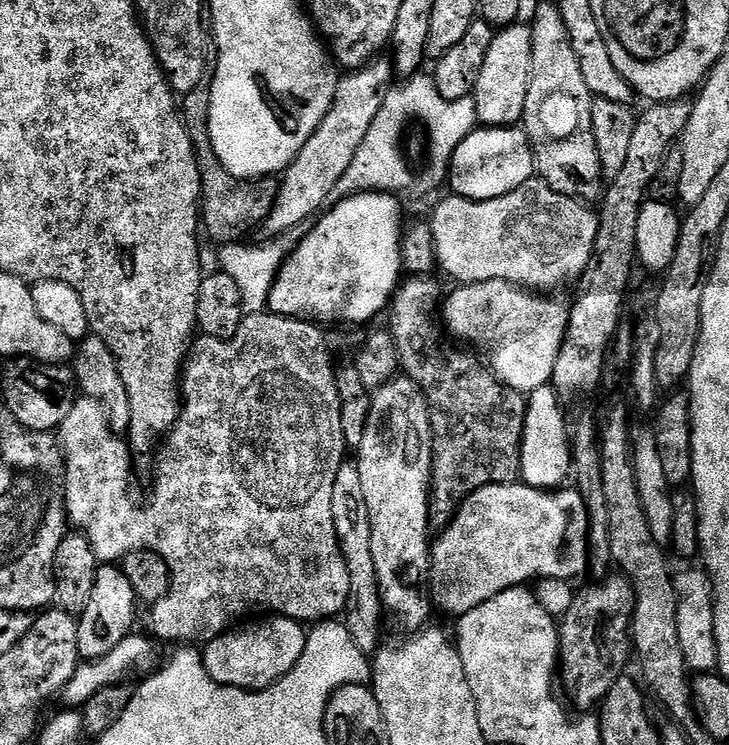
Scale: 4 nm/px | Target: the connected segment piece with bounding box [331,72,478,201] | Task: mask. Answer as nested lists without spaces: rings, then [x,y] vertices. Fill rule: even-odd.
[[[426,72],[416,73],[403,84],[389,87],[382,102],[382,110],[378,110],[378,118],[374,118],[370,130],[366,130],[366,138],[362,138],[362,146],[358,146],[358,154],[354,154],[354,162],[350,162],[346,174],[342,174],[342,178],[338,178],[338,186],[334,186],[331,194],[333,201],[345,200],[347,196],[356,196],[359,192],[384,192],[402,196],[412,186],[416,193],[426,194],[447,183],[454,150],[478,126],[476,101],[473,97],[456,100],[442,98],[435,77],[429,73],[426,75]],[[410,118],[424,122],[430,136],[430,166],[416,181],[406,169],[400,146],[404,128]]]

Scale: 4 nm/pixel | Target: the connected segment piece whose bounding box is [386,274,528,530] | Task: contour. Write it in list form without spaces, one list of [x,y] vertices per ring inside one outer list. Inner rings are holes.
[[[416,274],[411,278],[405,279],[397,288],[396,293],[390,300],[390,307],[387,309],[388,316],[387,327],[390,329],[392,337],[396,339],[396,349],[400,355],[400,367],[403,375],[414,381],[416,385],[424,392],[424,399],[428,401],[428,410],[432,413],[432,487],[430,489],[430,503],[428,505],[428,526],[432,530],[443,530],[448,527],[449,522],[456,516],[456,510],[463,504],[464,499],[470,494],[474,494],[478,490],[482,490],[491,484],[515,484],[520,480],[520,451],[522,450],[522,442],[524,441],[524,423],[526,422],[526,414],[528,413],[528,405],[525,397],[519,392],[515,392],[510,386],[506,386],[503,382],[492,373],[491,367],[486,366],[479,360],[477,353],[472,350],[465,350],[463,347],[452,348],[448,352],[448,348],[444,345],[446,341],[445,333],[442,331],[441,325],[438,323],[438,305],[442,300],[442,291],[434,281],[428,280],[427,275]]]

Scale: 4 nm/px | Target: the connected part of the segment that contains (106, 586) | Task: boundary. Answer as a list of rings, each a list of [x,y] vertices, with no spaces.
[[[108,562],[97,567],[94,578],[94,590],[90,594],[90,602],[86,602],[84,611],[80,613],[78,626],[78,650],[85,661],[97,660],[114,650],[122,638],[133,635],[136,624],[136,607],[138,601],[134,594],[134,586],[126,578],[123,567]]]

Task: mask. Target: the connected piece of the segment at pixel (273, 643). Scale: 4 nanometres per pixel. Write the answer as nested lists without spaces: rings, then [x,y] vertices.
[[[275,614],[252,623],[256,622],[241,632],[224,632],[203,645],[204,669],[214,682],[231,688],[243,688],[245,692],[260,692],[271,684],[277,684],[294,670],[308,641],[305,625],[299,620]]]

